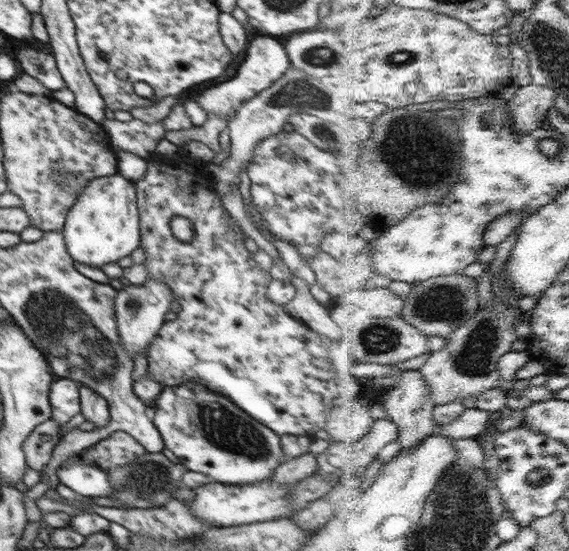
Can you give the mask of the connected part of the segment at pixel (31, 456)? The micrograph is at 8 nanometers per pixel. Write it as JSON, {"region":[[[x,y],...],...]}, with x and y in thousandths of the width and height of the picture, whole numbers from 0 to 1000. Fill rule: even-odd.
{"region":[[[95,759],[69,768],[39,804],[47,846],[70,857],[90,831],[95,809],[104,804],[105,771]]]}

